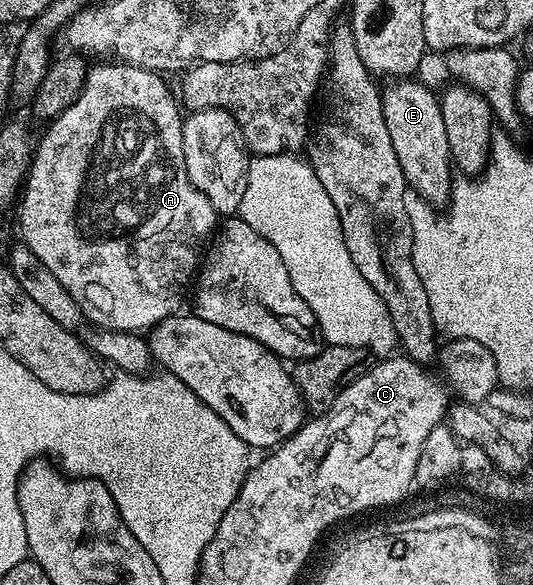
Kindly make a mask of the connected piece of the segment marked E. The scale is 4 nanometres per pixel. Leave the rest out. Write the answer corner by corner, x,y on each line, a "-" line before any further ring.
400,77
389,82
392,84
383,88
380,97
382,115
386,117
386,129
390,129
390,141
409,188
428,203
444,205
452,194
454,182
450,141
446,141
446,125
442,122
437,92
432,92
426,84
415,83
416,81
412,77

